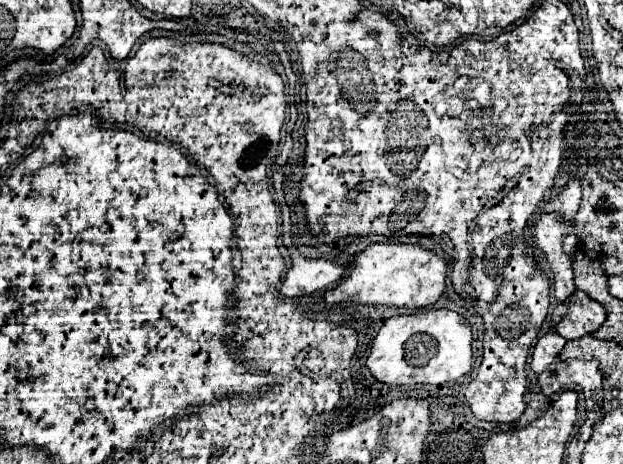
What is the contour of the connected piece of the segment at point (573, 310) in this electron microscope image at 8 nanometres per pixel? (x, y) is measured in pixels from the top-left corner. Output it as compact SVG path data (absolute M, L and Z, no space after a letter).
M575 290L567 298L567 304L567 314L561 318L561 322L555 324L555 332L559 332L559 336L563 336L565 340L575 340L585 334L593 334L597 328L601 328L603 320L607 318L603 306L591 300L581 290Z

